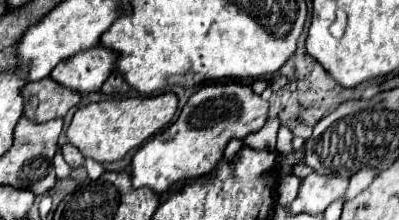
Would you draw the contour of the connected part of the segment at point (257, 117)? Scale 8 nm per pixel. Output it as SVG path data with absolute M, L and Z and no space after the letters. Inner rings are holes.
M210 83L200 87L188 103L182 107L176 123L146 141L130 163L132 187L148 187L156 195L168 191L176 181L200 177L210 173L230 139L242 139L252 131L258 131L268 119L268 101L242 83Z

